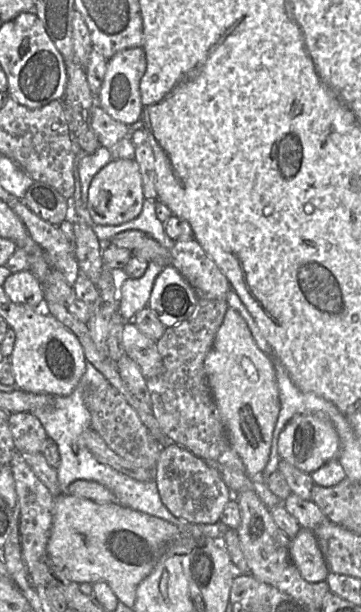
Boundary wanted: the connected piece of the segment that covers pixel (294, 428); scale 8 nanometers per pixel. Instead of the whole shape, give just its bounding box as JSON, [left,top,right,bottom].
[278,412,340,474]

